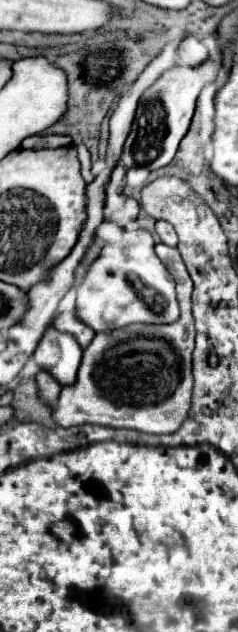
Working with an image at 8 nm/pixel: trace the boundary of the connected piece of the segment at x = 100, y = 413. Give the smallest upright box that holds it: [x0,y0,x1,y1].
[36,221,194,433]

